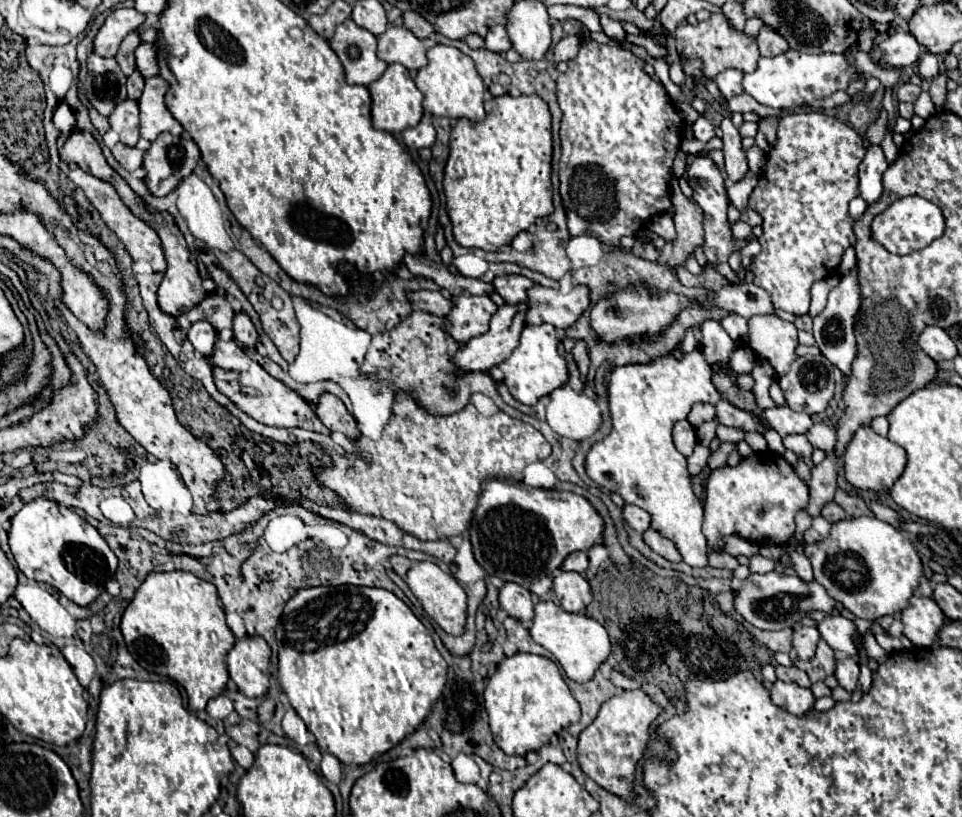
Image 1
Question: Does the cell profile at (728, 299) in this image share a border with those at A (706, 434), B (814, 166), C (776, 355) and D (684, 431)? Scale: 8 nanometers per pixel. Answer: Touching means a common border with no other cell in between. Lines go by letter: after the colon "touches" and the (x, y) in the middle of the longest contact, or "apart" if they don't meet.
A: apart
B: touches (767, 292)
C: touches (760, 314)
D: apart

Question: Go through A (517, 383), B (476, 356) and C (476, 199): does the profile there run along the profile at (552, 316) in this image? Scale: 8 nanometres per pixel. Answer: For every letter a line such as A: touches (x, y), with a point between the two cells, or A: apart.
A: touches (544, 322)
B: touches (525, 312)
C: apart

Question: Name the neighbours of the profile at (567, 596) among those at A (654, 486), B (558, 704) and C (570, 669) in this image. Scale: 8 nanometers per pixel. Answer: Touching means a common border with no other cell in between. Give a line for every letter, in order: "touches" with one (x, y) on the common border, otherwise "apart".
A: apart
B: apart
C: touches (567, 610)

